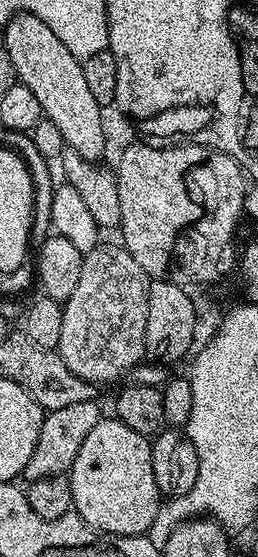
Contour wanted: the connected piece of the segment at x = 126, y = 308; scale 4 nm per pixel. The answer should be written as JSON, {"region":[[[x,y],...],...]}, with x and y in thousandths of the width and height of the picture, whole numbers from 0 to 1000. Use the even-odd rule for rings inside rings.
{"region":[[[384,440],[368,447],[326,452],[322,483],[306,488],[306,504],[275,533],[244,546],[244,598],[229,603],[221,636],[244,641],[260,662],[291,670],[291,677],[322,677],[322,684],[403,691],[438,688],[504,671],[535,652],[566,643],[562,600],[570,598],[570,533],[578,531],[578,494],[508,461],[481,440],[407,443]]]}

